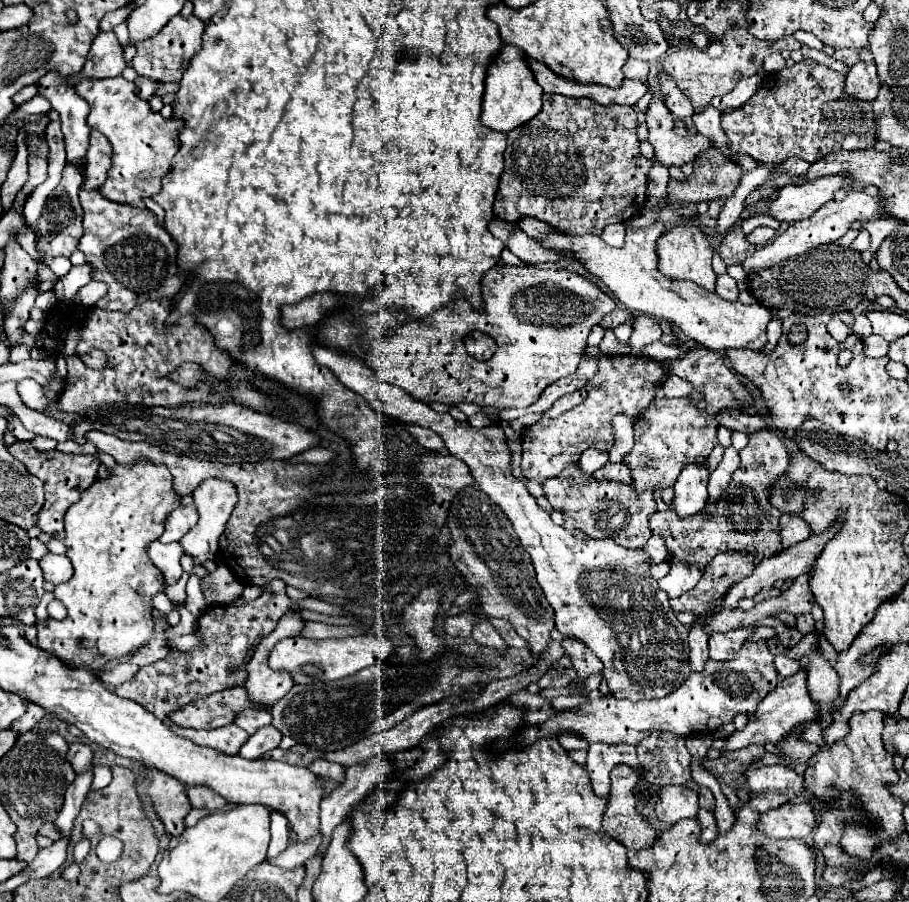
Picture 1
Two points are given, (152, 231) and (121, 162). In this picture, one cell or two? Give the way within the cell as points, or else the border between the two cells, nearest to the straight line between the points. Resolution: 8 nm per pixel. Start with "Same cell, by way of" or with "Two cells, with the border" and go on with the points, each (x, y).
Two cells, with the border (100, 189), (102, 196), (109, 198), (111, 201), (122, 204), (129, 204), (130, 206), (143, 209), (145, 207)

